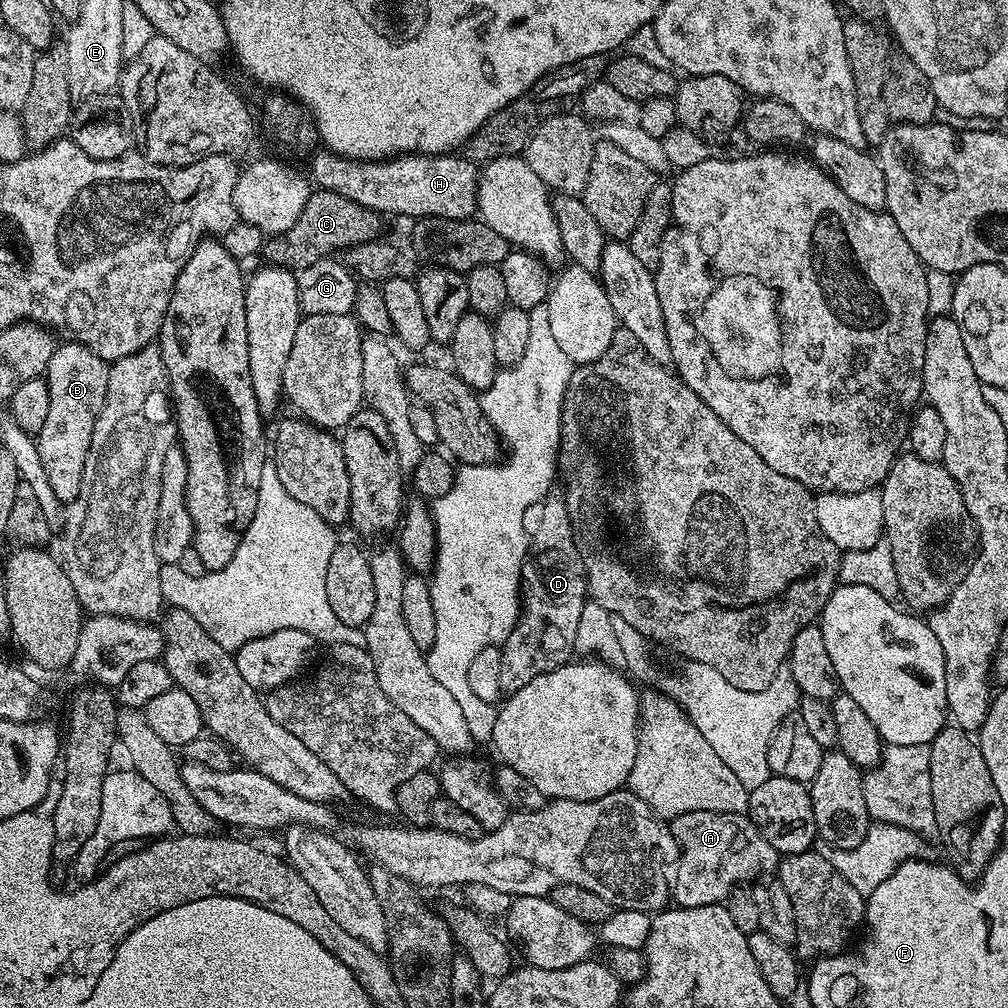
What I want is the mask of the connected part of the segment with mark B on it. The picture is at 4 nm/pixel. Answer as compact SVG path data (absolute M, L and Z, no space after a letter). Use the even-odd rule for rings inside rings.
M57 343L54 358L50 358L50 366L46 373L50 407L46 414L46 422L42 422L42 430L34 436L38 454L42 457L42 467L46 469L46 478L64 506L74 502L74 498L78 498L78 490L82 490L86 454L90 450L94 422L98 422L98 414L106 398L110 367L109 361L94 354L94 350L90 350L85 344L67 343Z

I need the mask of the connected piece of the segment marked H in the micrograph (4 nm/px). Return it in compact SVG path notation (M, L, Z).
M320 150L311 157L312 176L316 179L315 187L317 189L325 188L334 194L342 194L342 198L350 198L350 202L358 202L358 206L369 208L375 212L388 216L420 216L416 218L435 218L438 220L467 220L477 215L476 207L476 189L478 187L478 168L472 161L467 160L462 154L445 154L442 156L421 156L419 154L405 154L403 156L394 156L387 160L347 160L345 156L339 156L327 150Z

